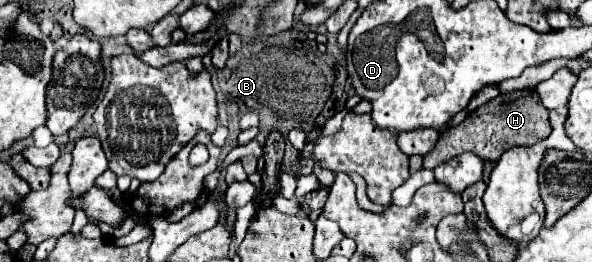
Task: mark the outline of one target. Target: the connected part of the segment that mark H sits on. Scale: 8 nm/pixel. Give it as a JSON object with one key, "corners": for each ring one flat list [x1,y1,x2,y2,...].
{"corners":[[533,89,501,93,495,99,481,105,479,109,471,111,463,123,441,133,433,151,429,151,429,155,423,157,423,167,435,169,437,165,441,165,441,163,449,161,451,157,457,157,465,151,471,151,471,153,479,155,481,159,489,159,495,163,505,149,515,147,515,145,533,145,541,139,547,139,549,133,551,133,549,109,543,107,541,99,537,99,537,93]]}

